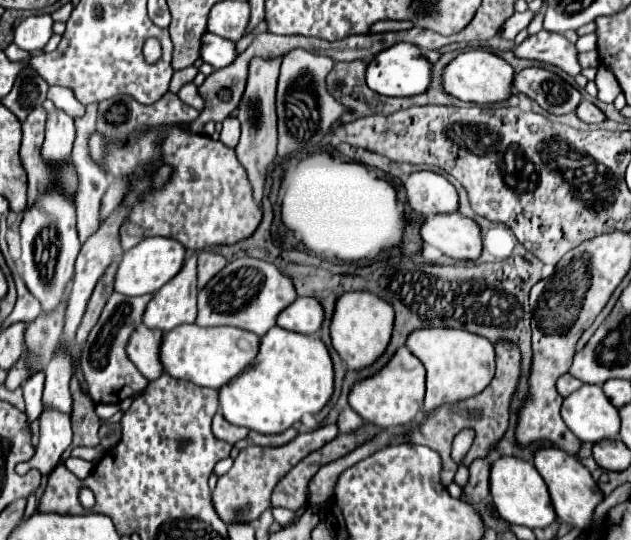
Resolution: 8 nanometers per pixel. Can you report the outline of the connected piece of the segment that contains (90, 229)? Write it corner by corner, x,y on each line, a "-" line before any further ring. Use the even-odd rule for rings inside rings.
91,103
87,107
87,113
81,119
75,119
75,127
77,127
77,137
73,143
73,151
71,151
71,161
77,169
79,175
79,189
77,189
77,197
75,197
75,207
77,207
77,233
81,239
81,245
99,229
101,221
99,221
99,207
101,207
101,197
105,195
107,187
109,187
109,179
101,173
101,169
97,169
97,165
91,161
89,157
89,149
87,149
87,139
93,133
97,125
97,103

